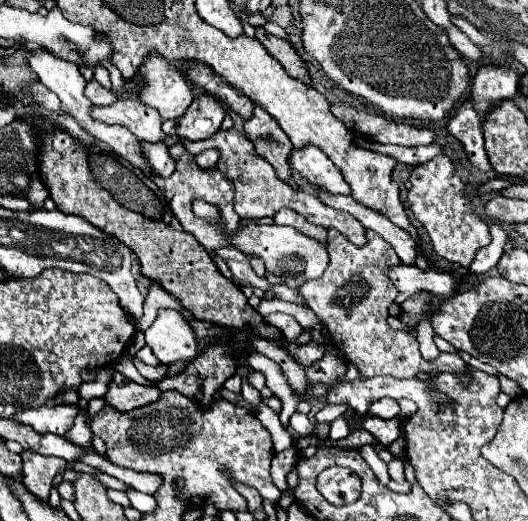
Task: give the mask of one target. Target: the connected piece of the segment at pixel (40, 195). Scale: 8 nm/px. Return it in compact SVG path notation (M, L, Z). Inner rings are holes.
M30 177L30 187L24 193L24 197L30 201L30 209L32 211L38 211L38 209L44 207L44 201L48 197L48 191L46 191L46 187L42 185L42 181L38 177Z

